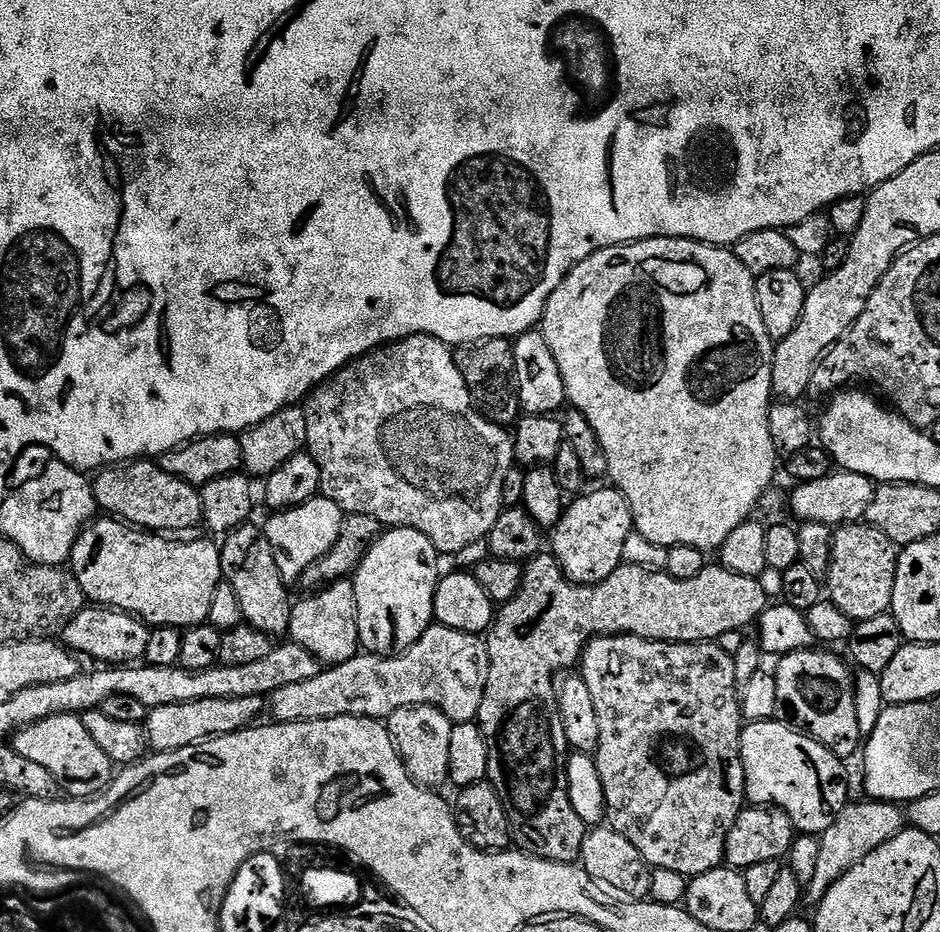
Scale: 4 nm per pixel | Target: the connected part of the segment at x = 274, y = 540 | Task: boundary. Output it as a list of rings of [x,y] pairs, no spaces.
[[[318,494],[296,508],[276,510],[271,515],[268,521],[263,521],[262,527],[270,542],[270,550],[274,550],[274,562],[278,562],[284,581],[296,582],[306,569],[332,549],[334,542],[338,542],[346,514],[333,500]]]

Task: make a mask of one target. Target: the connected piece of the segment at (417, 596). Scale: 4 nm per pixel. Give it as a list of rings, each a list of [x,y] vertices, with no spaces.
[[[389,527],[373,540],[354,574],[358,606],[358,634],[363,651],[377,656],[399,656],[434,623],[434,594],[442,575],[436,547],[413,528]]]

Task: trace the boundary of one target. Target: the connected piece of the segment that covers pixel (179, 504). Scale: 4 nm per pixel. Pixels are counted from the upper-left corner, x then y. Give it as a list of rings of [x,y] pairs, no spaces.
[[[148,458],[97,471],[92,493],[101,513],[157,534],[188,534],[191,528],[199,529],[204,519],[200,489],[166,474],[159,463]]]

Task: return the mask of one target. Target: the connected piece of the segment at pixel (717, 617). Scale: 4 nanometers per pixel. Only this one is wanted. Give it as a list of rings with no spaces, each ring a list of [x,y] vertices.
[[[551,554],[533,556],[523,565],[524,577],[520,583],[518,594],[514,594],[514,598],[510,598],[510,602],[499,605],[496,619],[492,621],[492,626],[486,633],[490,666],[488,667],[488,677],[486,678],[486,694],[482,694],[482,706],[478,717],[480,729],[486,738],[486,750],[490,750],[487,783],[491,784],[506,810],[506,818],[512,831],[512,844],[519,851],[535,856],[538,860],[553,860],[559,864],[575,864],[580,858],[582,842],[590,831],[589,825],[584,824],[582,818],[578,818],[574,806],[570,806],[570,790],[568,789],[568,757],[570,749],[566,738],[566,730],[562,726],[560,707],[556,702],[557,685],[554,683],[554,677],[557,674],[564,674],[569,670],[575,669],[580,663],[580,657],[584,654],[584,647],[591,640],[595,640],[597,636],[637,636],[643,640],[660,640],[663,644],[703,644],[705,642],[716,642],[720,635],[730,631],[744,630],[747,624],[755,625],[759,621],[760,615],[770,604],[768,592],[760,585],[761,581],[754,576],[734,574],[729,568],[723,566],[715,567],[706,566],[702,570],[702,574],[698,574],[698,578],[679,580],[668,575],[667,571],[664,570],[643,568],[637,564],[623,563],[618,570],[614,570],[614,574],[610,574],[610,578],[606,578],[606,582],[581,586],[572,583],[572,581],[564,577],[560,564],[555,556]]]

